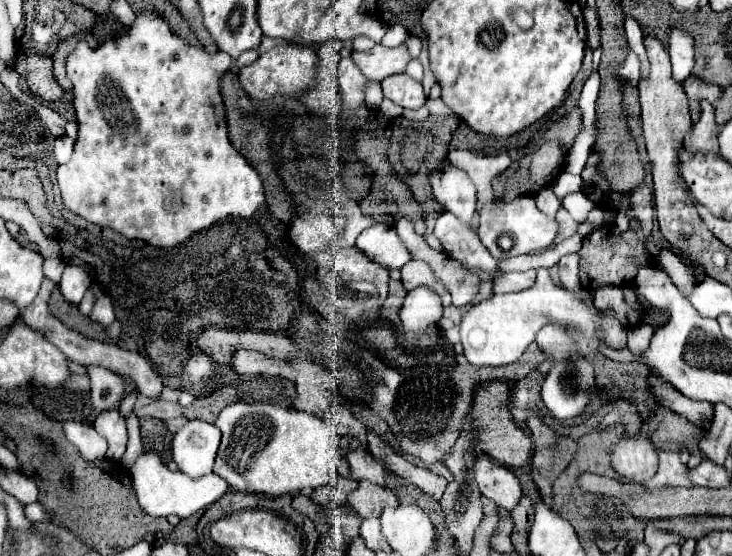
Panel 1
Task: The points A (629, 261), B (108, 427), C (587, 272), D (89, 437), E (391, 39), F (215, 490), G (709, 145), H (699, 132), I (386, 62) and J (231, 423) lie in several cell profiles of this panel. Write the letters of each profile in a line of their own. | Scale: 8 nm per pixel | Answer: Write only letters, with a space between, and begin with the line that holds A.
A C
B
D
E
F
G H
I
J

